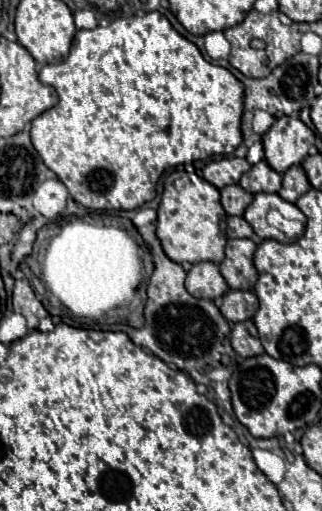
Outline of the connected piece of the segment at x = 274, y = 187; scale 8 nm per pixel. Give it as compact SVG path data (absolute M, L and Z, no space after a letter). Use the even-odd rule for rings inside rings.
M259 161L243 175L239 185L247 193L253 193L253 195L255 193L277 193L281 189L281 175L273 171L265 161Z

